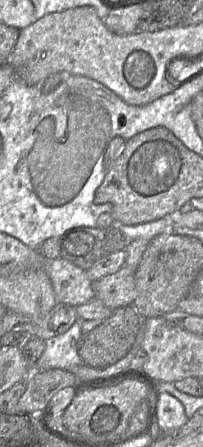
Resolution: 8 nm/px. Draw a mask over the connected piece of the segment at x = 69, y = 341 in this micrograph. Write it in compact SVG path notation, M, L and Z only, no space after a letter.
M78 319L65 333L45 340L45 350L36 361L39 370L53 368L69 370L82 364L78 352L82 321Z

